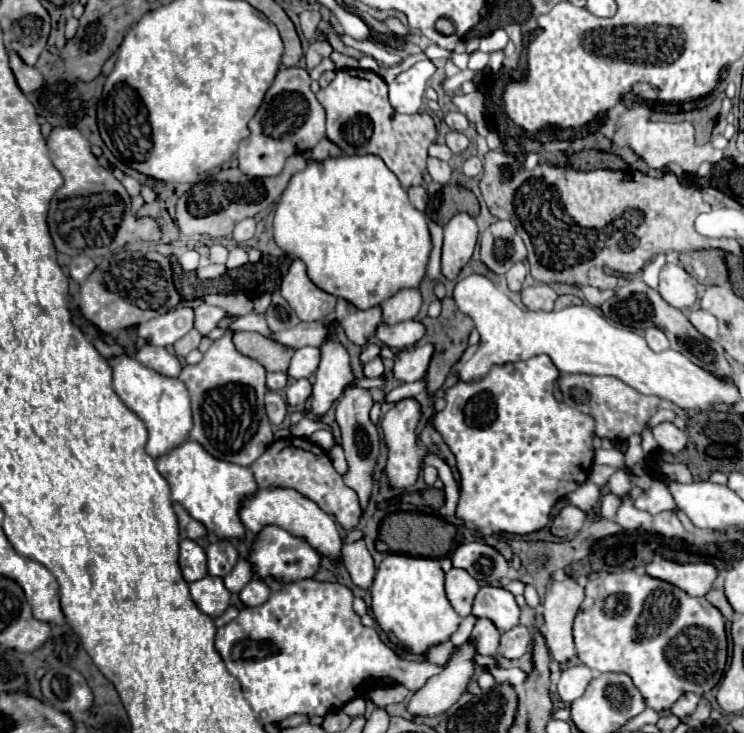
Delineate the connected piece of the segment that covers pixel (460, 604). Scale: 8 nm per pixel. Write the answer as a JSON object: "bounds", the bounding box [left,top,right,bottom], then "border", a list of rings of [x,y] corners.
{"bounds":[446,567,480,617],"border":[[[452,567],[446,573],[446,595],[460,617],[470,615],[472,601],[474,601],[478,589],[480,589],[478,581],[466,569]]]}

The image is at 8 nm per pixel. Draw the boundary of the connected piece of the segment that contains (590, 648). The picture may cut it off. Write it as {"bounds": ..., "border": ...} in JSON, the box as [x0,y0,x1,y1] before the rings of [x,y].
{"bounds":[574,571,728,711],"border":[[[620,571],[594,577],[586,585],[586,599],[574,619],[574,643],[578,659],[602,673],[626,673],[642,693],[646,707],[664,711],[682,693],[708,693],[724,675],[728,659],[728,639],[724,615],[700,597],[690,597],[682,589],[648,573]]]}

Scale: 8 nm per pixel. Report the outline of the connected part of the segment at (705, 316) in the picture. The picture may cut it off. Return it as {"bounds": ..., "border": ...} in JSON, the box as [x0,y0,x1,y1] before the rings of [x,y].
{"bounds":[690,309,718,339],"border":[[[696,309],[690,313],[690,323],[708,339],[716,339],[718,337],[718,321],[712,313]]]}

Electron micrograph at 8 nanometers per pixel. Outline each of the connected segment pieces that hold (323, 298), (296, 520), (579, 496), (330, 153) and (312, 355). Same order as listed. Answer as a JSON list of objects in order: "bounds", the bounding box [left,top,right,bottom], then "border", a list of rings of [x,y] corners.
[{"bounds":[280,259,336,321],"border":[[[294,259],[280,285],[282,297],[296,311],[300,321],[324,321],[336,305],[336,297],[318,289],[306,275],[306,265]]]},{"bounds":[240,489,342,561],"border":[[[258,489],[252,497],[248,497],[240,511],[242,523],[254,535],[258,535],[266,525],[276,525],[286,529],[298,539],[308,541],[308,545],[320,555],[334,561],[342,559],[342,537],[336,529],[336,523],[330,515],[326,515],[314,501],[302,497],[294,489]]]},{"bounds":[568,481,600,513],"border":[[[586,481],[574,493],[570,493],[568,499],[570,499],[572,505],[578,505],[582,511],[588,513],[598,503],[598,499],[600,499],[600,487],[594,485],[592,481]]]},{"bounds":[312,139,344,161],"border":[[[322,139],[314,149],[312,149],[312,159],[316,159],[316,161],[324,161],[326,157],[340,157],[344,151],[336,145],[336,143],[332,143],[330,139]]]},{"bounds":[288,347,320,379],"border":[[[302,347],[296,349],[292,363],[288,367],[288,375],[294,379],[302,379],[302,377],[310,377],[320,363],[320,349],[318,347]]]}]

